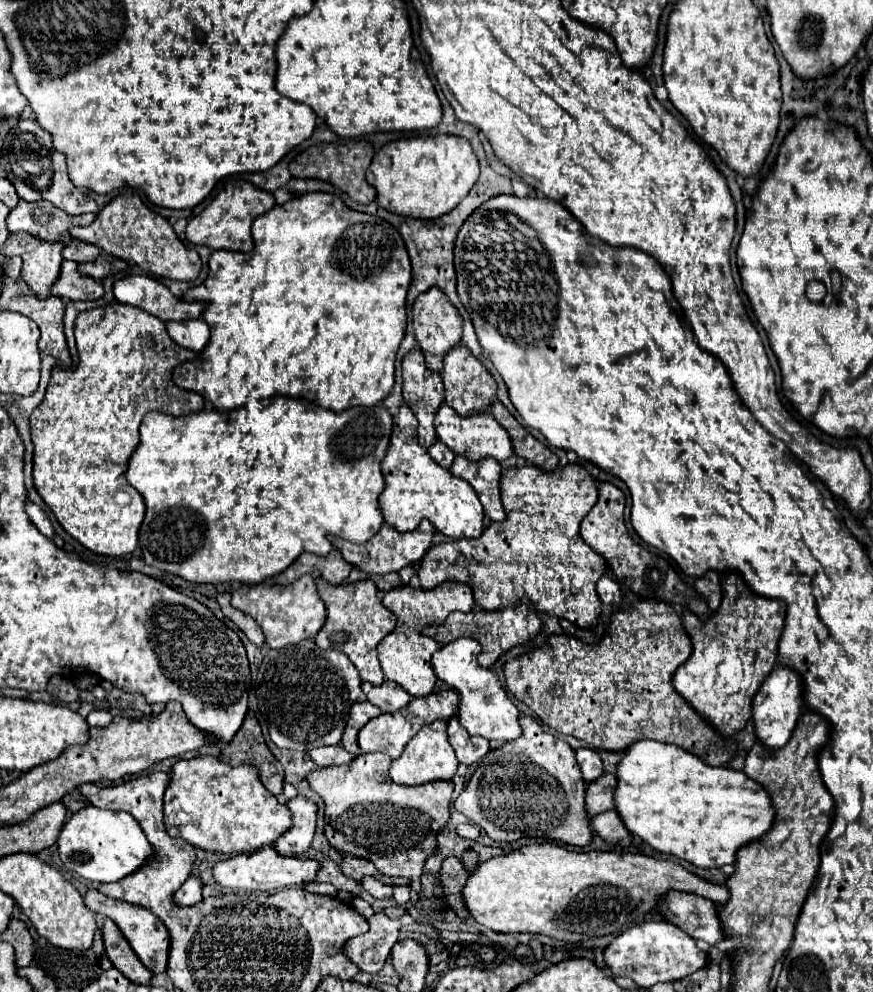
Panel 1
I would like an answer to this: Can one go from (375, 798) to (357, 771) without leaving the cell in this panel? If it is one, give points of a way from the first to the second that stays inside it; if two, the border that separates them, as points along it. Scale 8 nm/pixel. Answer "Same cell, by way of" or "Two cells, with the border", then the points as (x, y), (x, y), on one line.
Same cell, by way of (367, 785)

